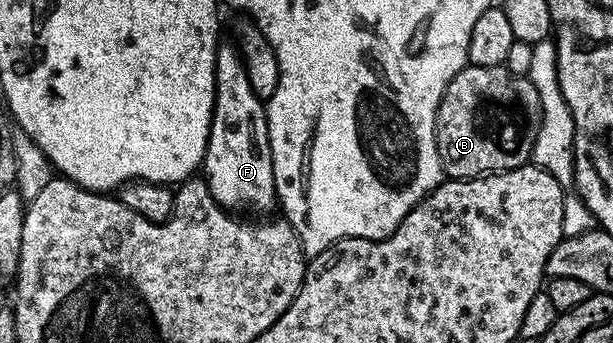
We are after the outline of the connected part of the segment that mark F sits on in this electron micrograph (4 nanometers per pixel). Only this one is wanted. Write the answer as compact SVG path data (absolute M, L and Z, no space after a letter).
M231 42L220 43L215 52L215 101L201 172L207 189L222 208L267 212L271 207L276 207L267 109L253 90L249 76L245 74L243 58Z

